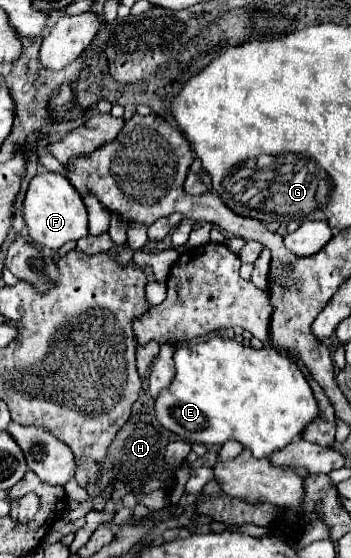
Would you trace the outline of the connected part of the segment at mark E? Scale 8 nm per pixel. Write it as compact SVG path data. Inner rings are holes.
M221 337L179 347L175 353L173 383L155 399L155 417L167 431L203 445L223 445L235 439L251 449L253 457L269 457L273 451L287 447L303 433L317 413L317 401L309 383L287 355L271 347L243 347L237 341Z

